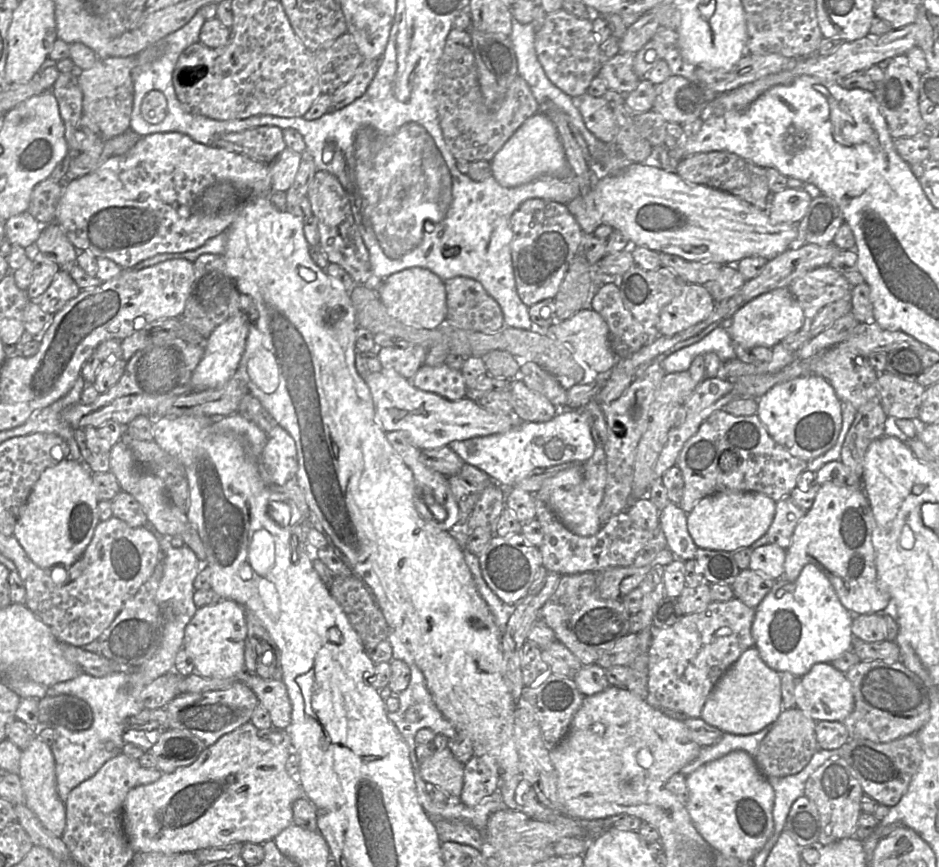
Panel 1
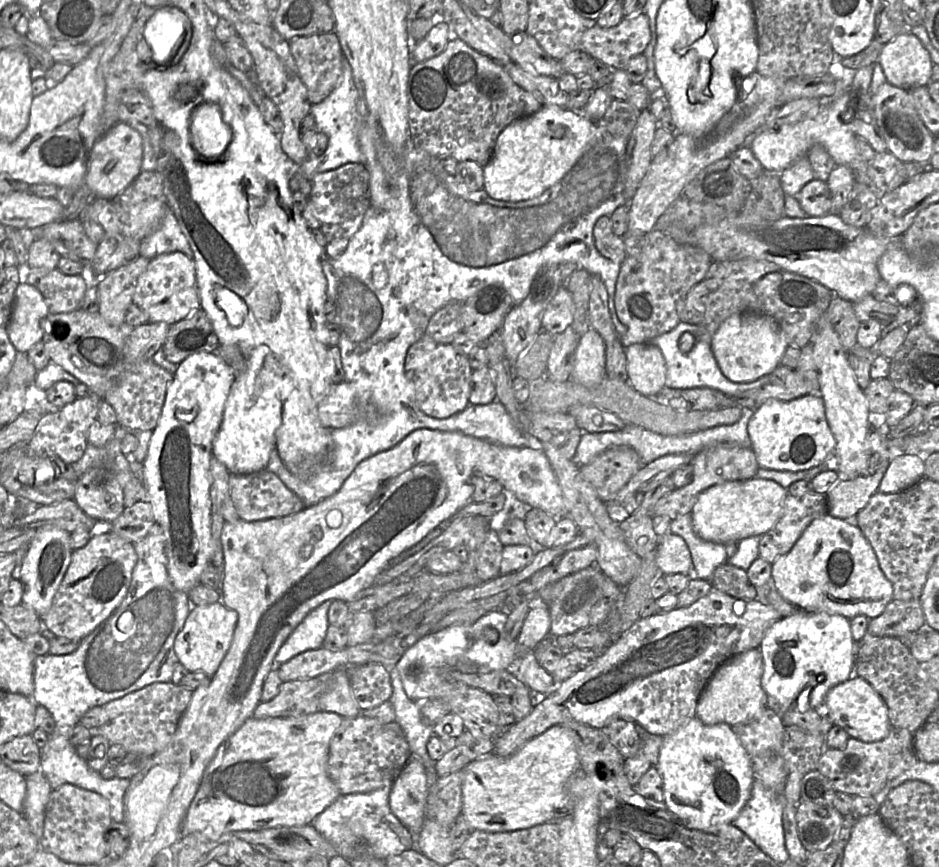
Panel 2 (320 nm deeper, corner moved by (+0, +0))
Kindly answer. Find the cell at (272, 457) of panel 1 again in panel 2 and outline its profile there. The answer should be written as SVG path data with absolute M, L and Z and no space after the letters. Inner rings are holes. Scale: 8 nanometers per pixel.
M267 346L254 349L245 360L245 371L238 374L228 394L222 422L213 442L213 455L227 468L230 474L251 474L266 469L272 451L276 449L276 431L282 423L283 402L293 388L293 380L277 375L277 369L270 363Z

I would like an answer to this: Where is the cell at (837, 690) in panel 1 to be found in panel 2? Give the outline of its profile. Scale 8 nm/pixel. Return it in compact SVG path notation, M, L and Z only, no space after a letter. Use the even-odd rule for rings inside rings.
M859 676L831 688L823 706L834 725L842 727L850 737L863 742L883 740L892 728L886 703L872 685Z

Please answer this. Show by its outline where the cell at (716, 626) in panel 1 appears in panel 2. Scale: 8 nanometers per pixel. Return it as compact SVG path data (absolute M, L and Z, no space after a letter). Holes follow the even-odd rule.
M713 587L706 596L700 598L690 606L676 608L666 614L654 614L647 618L640 618L625 633L623 633L617 641L610 644L604 651L602 651L591 665L578 670L571 677L562 683L559 683L556 689L546 696L542 702L537 704L525 718L511 725L509 728L505 728L495 741L494 754L500 757L509 757L517 752L529 740L542 734L550 727L569 723L571 721L601 729L608 726L616 719L631 720L635 724L641 725L650 734L665 737L678 730L692 718L696 717L698 699L716 669L732 656L753 648L759 648L767 630L781 618L783 617L780 616L778 611L769 604L762 604L758 600L744 601L737 599Z

